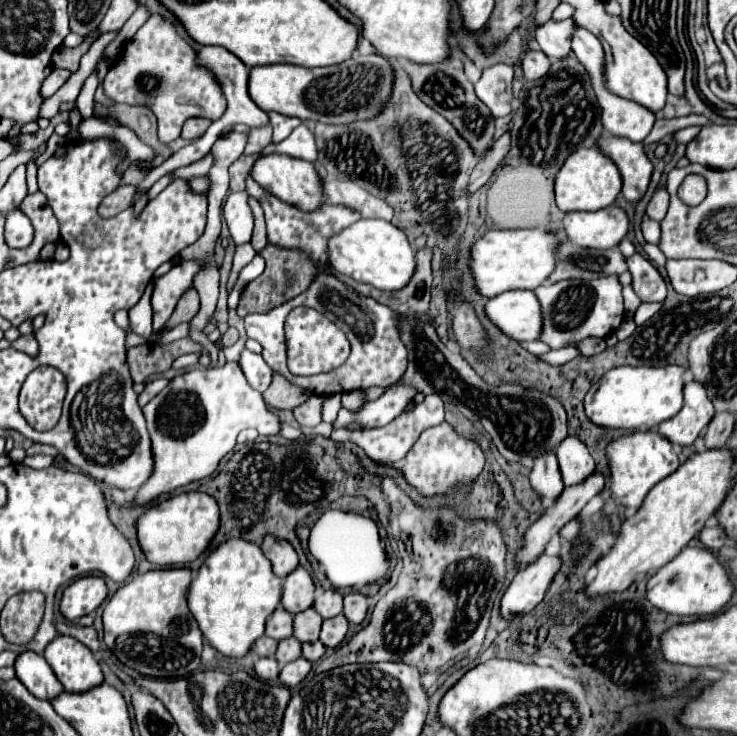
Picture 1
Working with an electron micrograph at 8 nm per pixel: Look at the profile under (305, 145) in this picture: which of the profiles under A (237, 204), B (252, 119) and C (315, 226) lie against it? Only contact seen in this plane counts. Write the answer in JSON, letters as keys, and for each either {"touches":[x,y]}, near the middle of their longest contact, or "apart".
{"A":"apart","B":"apart","C":"apart"}

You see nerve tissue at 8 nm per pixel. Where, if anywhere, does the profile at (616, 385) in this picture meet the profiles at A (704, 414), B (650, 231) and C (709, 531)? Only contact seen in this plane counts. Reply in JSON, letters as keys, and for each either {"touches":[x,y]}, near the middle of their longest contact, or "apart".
{"A":{"touches":[680,408]},"B":"apart","C":"apart"}

